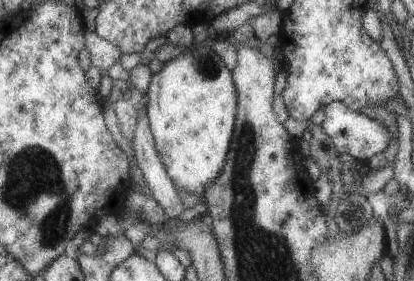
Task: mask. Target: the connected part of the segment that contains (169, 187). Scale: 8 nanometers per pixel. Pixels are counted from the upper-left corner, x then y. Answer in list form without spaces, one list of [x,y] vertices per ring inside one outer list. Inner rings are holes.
[[[136,111],[136,128],[130,147],[134,153],[137,168],[141,171],[149,193],[161,206],[167,218],[179,217],[184,210],[175,186],[157,155],[154,139],[147,123],[146,111]]]

